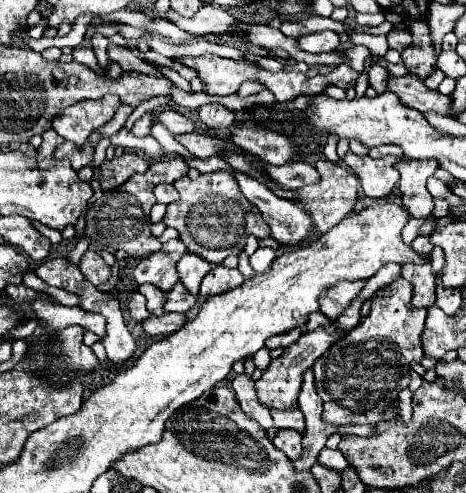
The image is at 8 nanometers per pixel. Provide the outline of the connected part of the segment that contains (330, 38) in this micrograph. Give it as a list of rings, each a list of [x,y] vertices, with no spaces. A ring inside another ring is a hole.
[[[322,30],[322,32],[314,32],[314,34],[308,34],[308,36],[302,36],[298,38],[298,44],[302,50],[306,52],[332,52],[340,46],[340,36],[332,30]]]

